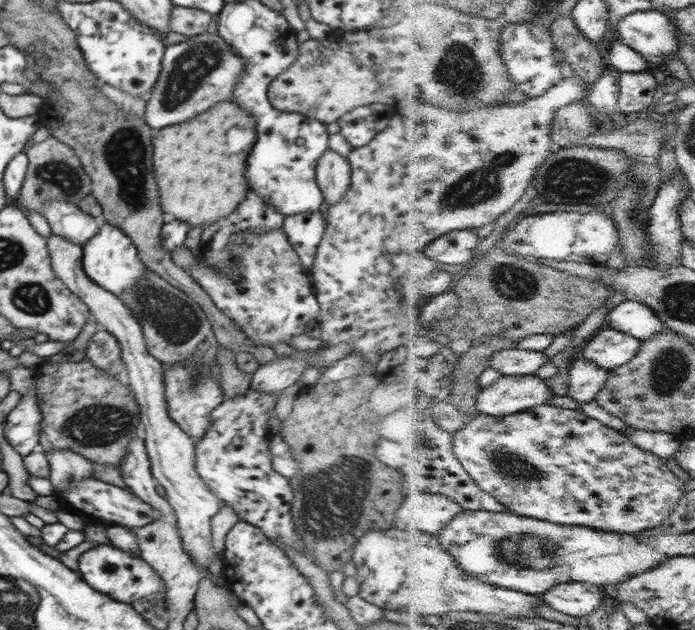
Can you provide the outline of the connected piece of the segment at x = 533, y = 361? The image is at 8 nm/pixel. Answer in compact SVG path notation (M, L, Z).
M516 348L501 350L494 355L493 366L504 375L535 375L551 360L545 352Z

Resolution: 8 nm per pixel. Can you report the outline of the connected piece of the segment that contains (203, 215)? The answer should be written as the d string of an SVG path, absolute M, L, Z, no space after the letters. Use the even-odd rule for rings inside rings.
M232 99L219 102L204 114L194 116L190 122L180 122L178 126L160 130L154 136L154 174L160 188L164 212L170 212L174 218L187 222L192 227L207 226L220 217L228 217L246 199L249 191L246 186L246 158L256 139L254 115Z

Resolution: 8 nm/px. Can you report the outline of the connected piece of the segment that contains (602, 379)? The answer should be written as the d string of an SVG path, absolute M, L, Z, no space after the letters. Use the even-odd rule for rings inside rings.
M579 359L570 370L570 391L572 397L582 404L597 400L611 378L611 370L597 362Z

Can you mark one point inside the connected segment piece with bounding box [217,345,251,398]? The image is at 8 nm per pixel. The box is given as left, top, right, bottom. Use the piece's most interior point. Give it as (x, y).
(233, 382)

